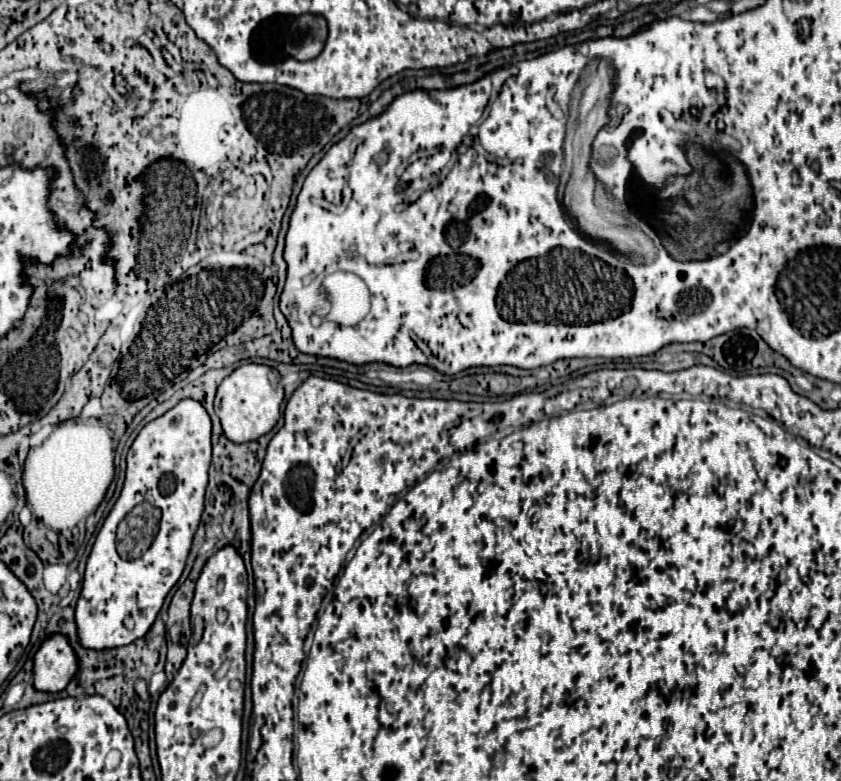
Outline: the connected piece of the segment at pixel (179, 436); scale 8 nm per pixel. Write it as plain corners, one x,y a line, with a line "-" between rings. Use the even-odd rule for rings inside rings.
182,399
176,407
146,423
134,439
128,451
122,493
94,541
86,563
82,593
76,603
78,635
84,647
106,649
128,645
144,637
154,623
164,597
184,571
190,543
200,523
204,491
208,485
208,467
212,459
210,437
212,423
206,409
194,399
-
126,617
134,621
132,629
124,625

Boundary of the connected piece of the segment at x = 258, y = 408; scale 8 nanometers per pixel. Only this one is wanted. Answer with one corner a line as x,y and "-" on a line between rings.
246,363
234,369
218,387
214,411
222,421
222,429
226,437
234,443
246,443
266,435
280,417
280,405
284,401
284,389
278,383
280,377
268,365

